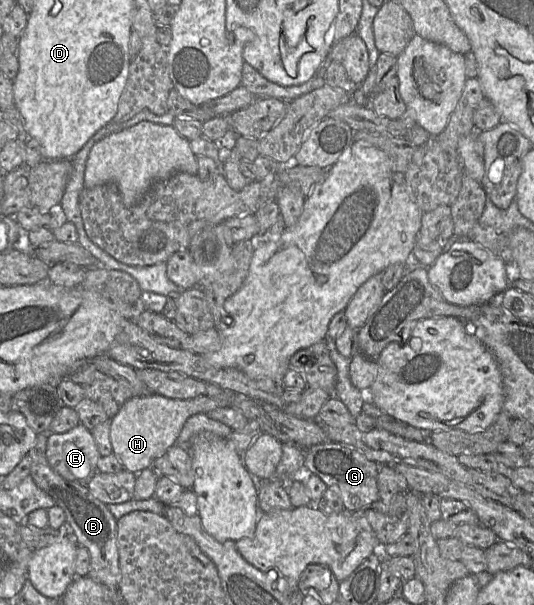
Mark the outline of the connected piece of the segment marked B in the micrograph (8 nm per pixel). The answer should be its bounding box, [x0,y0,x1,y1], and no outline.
[29,433,121,589]

